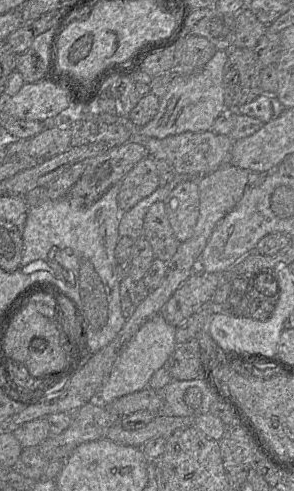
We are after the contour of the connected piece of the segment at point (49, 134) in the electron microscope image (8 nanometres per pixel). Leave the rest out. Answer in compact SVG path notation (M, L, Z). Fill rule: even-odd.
M47 127L27 140L27 153L37 160L47 160L71 148L69 128Z

